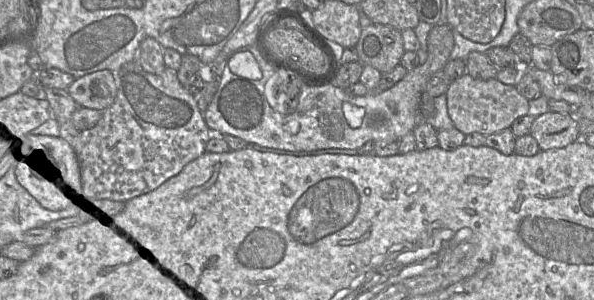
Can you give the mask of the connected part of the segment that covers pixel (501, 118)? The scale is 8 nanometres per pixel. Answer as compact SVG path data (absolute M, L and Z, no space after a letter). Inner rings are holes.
M464 74L452 80L446 96L448 114L454 123L454 127L466 135L477 132L488 136L510 128L517 118L528 114L529 110L529 100L518 92L515 85L504 84L496 78L482 80L473 78L470 74Z

